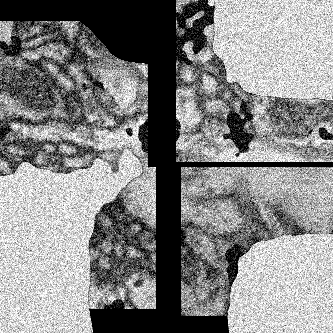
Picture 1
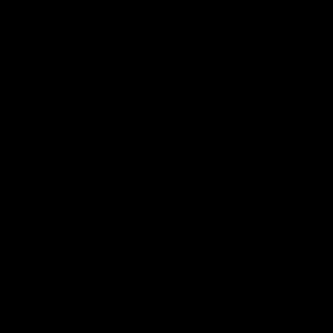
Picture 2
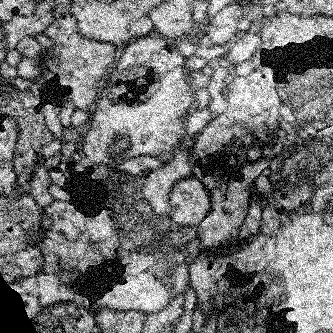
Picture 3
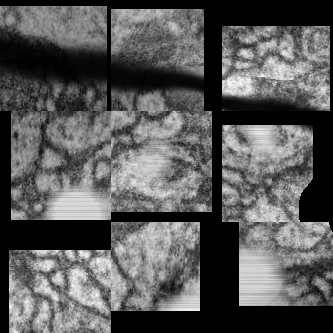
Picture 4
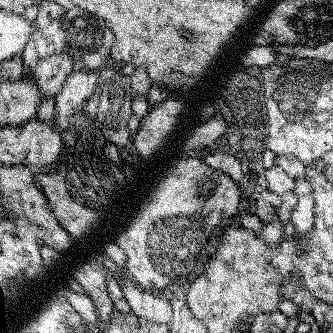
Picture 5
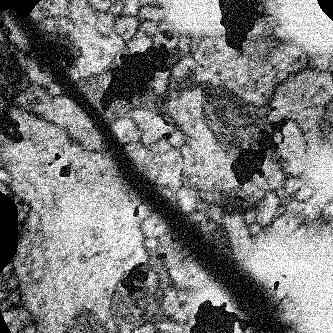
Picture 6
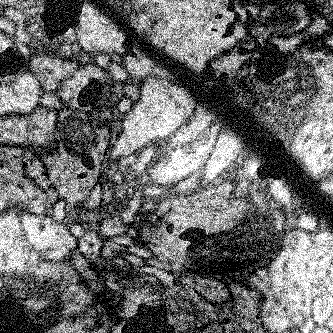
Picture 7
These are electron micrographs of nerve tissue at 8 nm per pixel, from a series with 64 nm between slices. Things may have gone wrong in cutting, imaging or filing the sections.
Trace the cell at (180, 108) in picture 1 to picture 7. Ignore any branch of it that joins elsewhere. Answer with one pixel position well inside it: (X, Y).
(212, 290)

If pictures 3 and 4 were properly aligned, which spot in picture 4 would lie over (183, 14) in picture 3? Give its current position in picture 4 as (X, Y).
(69, 279)

